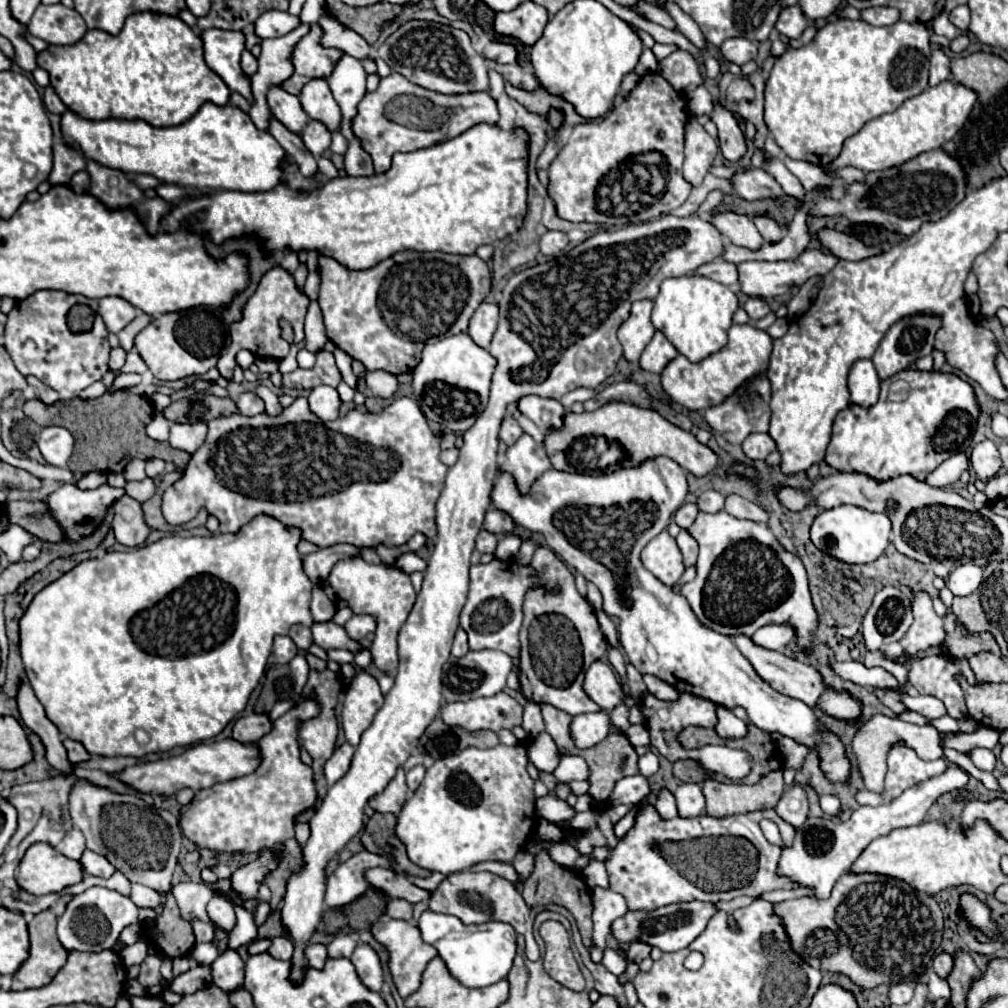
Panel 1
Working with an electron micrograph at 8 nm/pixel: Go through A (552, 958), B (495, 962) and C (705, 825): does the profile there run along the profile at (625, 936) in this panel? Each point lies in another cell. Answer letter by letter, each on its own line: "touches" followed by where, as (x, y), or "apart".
A: apart
B: apart
C: touches (671, 903)

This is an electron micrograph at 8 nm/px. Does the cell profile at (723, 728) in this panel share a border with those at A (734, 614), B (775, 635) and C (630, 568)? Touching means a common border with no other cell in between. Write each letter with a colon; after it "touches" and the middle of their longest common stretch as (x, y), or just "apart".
A: apart
B: apart
C: touches (724, 706)

